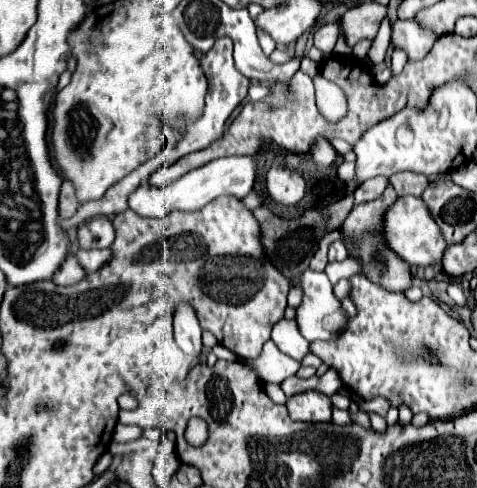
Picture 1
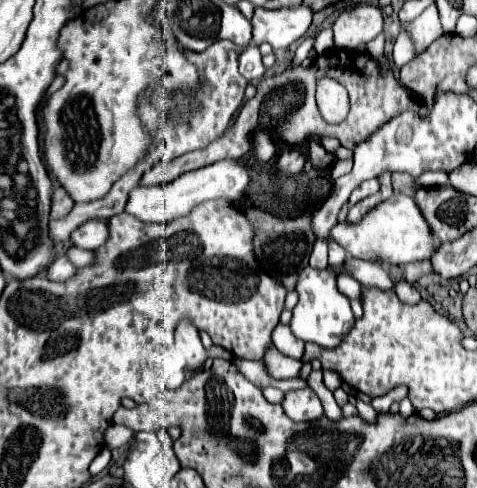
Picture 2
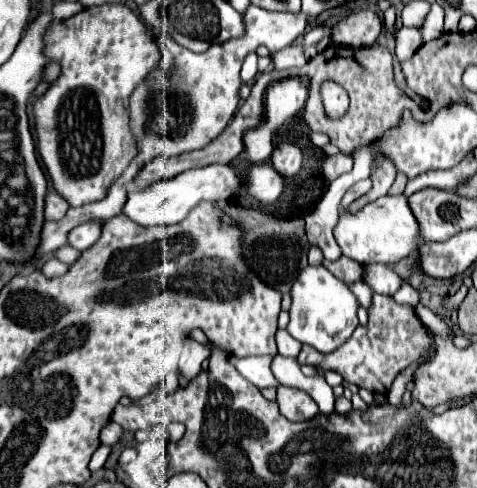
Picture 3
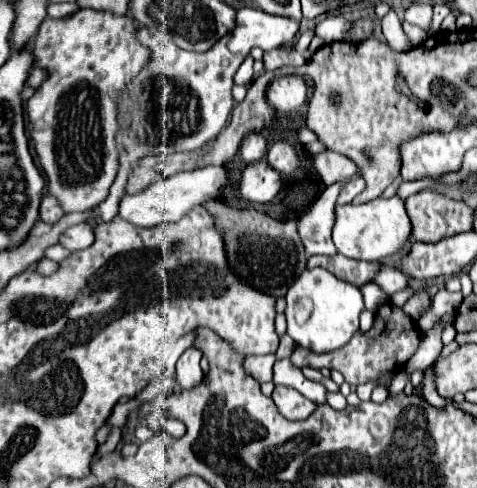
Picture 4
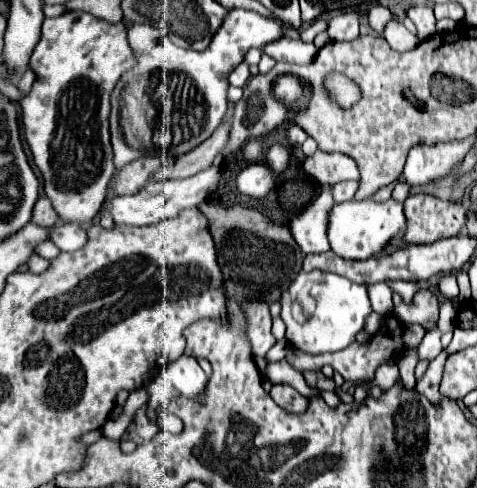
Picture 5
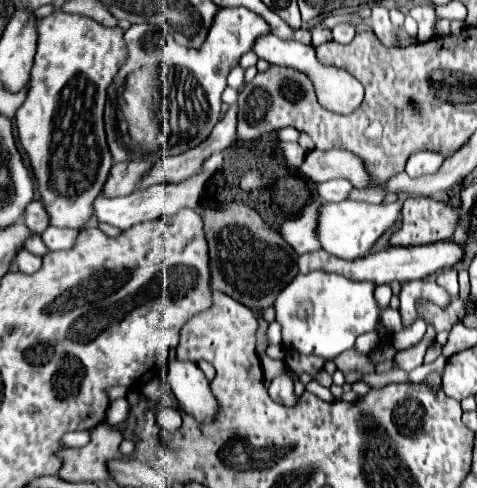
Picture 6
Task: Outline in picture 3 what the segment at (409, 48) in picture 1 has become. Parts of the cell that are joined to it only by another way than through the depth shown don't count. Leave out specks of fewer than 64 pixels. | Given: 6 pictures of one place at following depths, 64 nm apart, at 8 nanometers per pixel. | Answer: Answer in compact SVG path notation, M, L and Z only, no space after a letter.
M434 2L428 16L424 18L422 26L420 26L420 32L422 32L422 42L428 42L432 38L438 38L442 36L442 22L444 22L444 10Z

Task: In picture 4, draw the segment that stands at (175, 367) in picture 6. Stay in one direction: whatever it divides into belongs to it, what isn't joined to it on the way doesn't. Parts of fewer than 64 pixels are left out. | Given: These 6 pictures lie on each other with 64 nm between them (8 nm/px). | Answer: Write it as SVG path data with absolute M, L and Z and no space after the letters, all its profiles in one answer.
M190 346L180 360L176 362L176 382L182 388L194 388L196 384L200 384L200 380L204 378L204 372L200 368L200 360L202 360L202 350Z

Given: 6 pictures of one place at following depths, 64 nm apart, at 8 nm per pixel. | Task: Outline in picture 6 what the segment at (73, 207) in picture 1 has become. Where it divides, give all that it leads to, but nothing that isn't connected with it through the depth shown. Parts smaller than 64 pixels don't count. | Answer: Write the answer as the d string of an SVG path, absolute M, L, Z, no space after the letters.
M34 200L32 204L28 204L24 222L26 222L26 226L32 228L32 232L36 232L36 234L44 232L44 230L50 226L50 216L48 216L42 200Z

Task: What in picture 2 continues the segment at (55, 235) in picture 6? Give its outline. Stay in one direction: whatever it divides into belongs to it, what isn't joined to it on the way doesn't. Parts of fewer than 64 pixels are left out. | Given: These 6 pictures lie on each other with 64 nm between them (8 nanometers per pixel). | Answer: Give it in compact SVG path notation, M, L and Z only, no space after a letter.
M88 220L72 232L72 242L84 250L96 250L108 242L108 234L106 220Z

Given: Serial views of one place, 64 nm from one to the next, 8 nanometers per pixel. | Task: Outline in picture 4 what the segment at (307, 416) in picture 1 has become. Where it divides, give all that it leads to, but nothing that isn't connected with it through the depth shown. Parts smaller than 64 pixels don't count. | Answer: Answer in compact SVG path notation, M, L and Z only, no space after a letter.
M276 386L272 400L276 402L280 414L286 416L288 420L304 420L316 410L316 404L312 404L306 396L302 396L294 388L286 388L286 386Z

